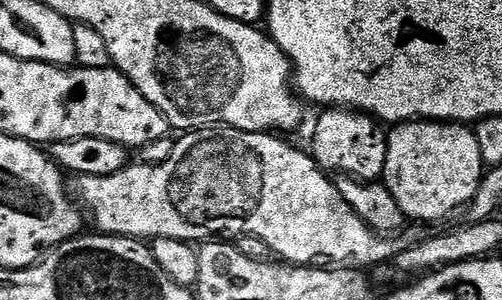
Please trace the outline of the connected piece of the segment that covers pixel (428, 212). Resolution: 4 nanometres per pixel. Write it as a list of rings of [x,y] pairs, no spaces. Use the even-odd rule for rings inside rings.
[[[418,119],[402,121],[388,130],[387,167],[383,183],[391,191],[395,203],[412,221],[441,221],[456,209],[464,210],[481,186],[483,162],[479,155],[477,134],[468,124]]]

